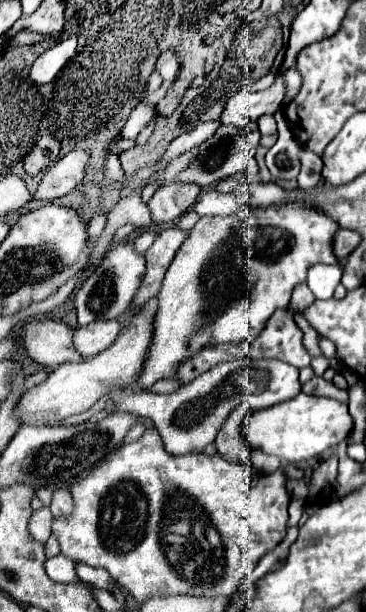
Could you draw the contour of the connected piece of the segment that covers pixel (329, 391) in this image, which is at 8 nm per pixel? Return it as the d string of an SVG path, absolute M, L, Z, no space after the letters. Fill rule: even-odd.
M314 376L312 380L308 380L302 386L302 392L312 394L312 396L328 396L328 398L334 398L334 400L340 400L340 402L348 402L348 390L336 388L334 382L324 380L322 376Z

